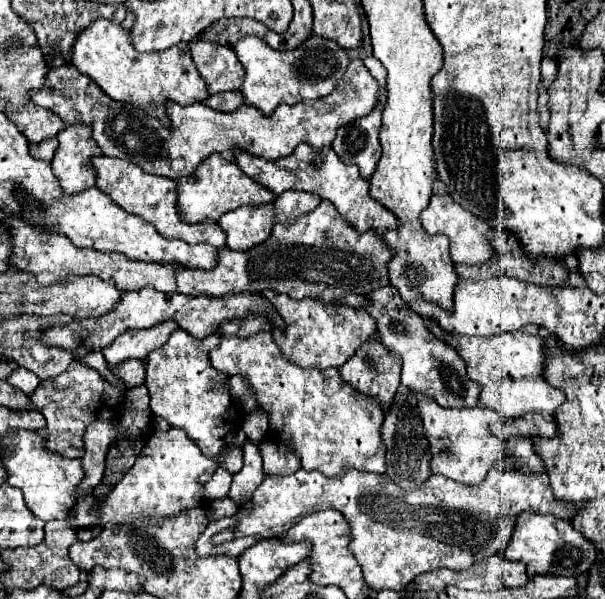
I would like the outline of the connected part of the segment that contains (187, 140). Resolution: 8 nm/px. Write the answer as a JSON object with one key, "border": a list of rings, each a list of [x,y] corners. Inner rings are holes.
{"border":[[[354,58],[348,70],[344,72],[342,80],[338,82],[336,90],[324,100],[310,100],[294,106],[280,104],[270,116],[262,114],[254,106],[242,106],[236,112],[222,114],[198,102],[192,106],[168,102],[166,108],[172,122],[172,130],[164,128],[160,120],[148,118],[144,110],[132,108],[124,102],[110,100],[98,88],[98,84],[94,84],[94,80],[80,74],[72,64],[52,68],[46,76],[46,88],[34,90],[30,94],[38,106],[58,114],[64,124],[90,126],[92,136],[102,148],[104,156],[130,160],[148,174],[180,180],[184,176],[190,176],[196,170],[196,166],[212,152],[218,152],[224,160],[230,162],[234,162],[234,148],[264,160],[278,160],[290,156],[294,148],[302,142],[308,142],[314,148],[330,146],[336,128],[360,116],[366,116],[374,108],[374,104],[378,102],[378,84],[368,74],[362,60]]]}

